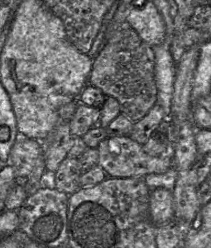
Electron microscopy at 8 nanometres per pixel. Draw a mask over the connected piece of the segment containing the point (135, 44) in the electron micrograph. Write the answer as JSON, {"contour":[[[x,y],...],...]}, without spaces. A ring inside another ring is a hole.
{"contour":[[[121,23],[111,31],[110,37],[93,58],[88,84],[99,89],[105,97],[114,98],[119,104],[120,113],[132,122],[140,120],[157,100],[152,47],[141,40],[129,23]]]}

